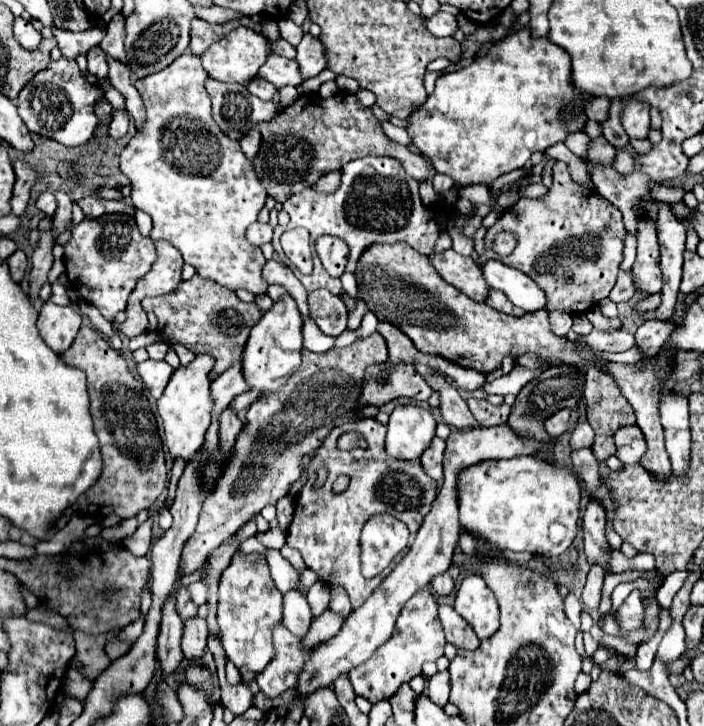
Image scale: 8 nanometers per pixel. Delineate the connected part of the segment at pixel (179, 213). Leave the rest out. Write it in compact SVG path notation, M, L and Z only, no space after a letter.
M182 54L176 62L172 62L170 66L166 66L166 70L160 70L158 74L152 74L150 78L140 78L140 80L136 80L134 86L138 88L138 92L140 92L140 96L142 96L142 100L144 100L144 108L146 108L146 124L144 124L144 128L140 130L140 134L136 134L136 136L128 142L128 146L122 150L122 154L120 154L120 170L122 170L122 172L128 176L128 180L132 182L132 194L130 194L130 198L132 198L134 208L144 210L144 212L148 212L148 214L152 216L154 226L152 226L150 238L152 238L154 242L162 238L162 240L168 240L170 244L174 244L174 246L180 250L184 262L190 264L190 266L194 266L194 268L196 268L196 274L202 276L202 278L206 278L206 280L218 282L218 284L222 284L222 286L226 286L226 288L230 288L230 290L244 288L244 290L248 290L248 292L252 292L252 294L264 294L266 288L268 288L266 282L262 280L262 266L264 266L266 258L262 256L262 250L260 250L258 246L250 246L250 242L246 242L246 228L256 220L256 216L258 216L260 208L264 206L268 194L266 194L266 188L260 184L260 178L258 178L258 174L256 174L256 170L254 170L254 164L242 154L240 144L234 142L234 140L230 140L226 134L222 134L222 130L220 130L220 128L216 126L216 122L212 120L212 114L210 114L210 98L208 98L206 88L204 88L204 80L206 80L206 78L208 78L208 74L206 74L206 70L202 68L200 58L194 56L194 54Z

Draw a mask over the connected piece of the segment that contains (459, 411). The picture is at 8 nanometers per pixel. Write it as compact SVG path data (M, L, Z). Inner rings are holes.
M426 376L426 382L440 392L440 414L444 422L456 430L478 428L476 418L470 414L466 402L460 398L456 388L440 376Z

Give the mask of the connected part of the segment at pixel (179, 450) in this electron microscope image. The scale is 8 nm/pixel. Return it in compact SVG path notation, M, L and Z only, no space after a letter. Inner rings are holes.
M198 354L194 362L190 362L186 368L174 370L162 398L158 400L158 414L164 420L166 444L172 458L184 458L186 462L190 462L204 442L204 432L210 426L210 408L212 408L208 380L208 372L212 370L212 366L214 366L212 356Z

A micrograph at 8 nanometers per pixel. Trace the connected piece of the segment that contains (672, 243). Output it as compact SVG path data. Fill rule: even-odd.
M664 204L658 212L658 242L660 242L660 268L664 276L662 286L662 304L654 312L646 312L646 318L652 320L670 320L676 298L678 286L682 276L682 256L684 256L684 242L686 230L670 212L670 206Z

